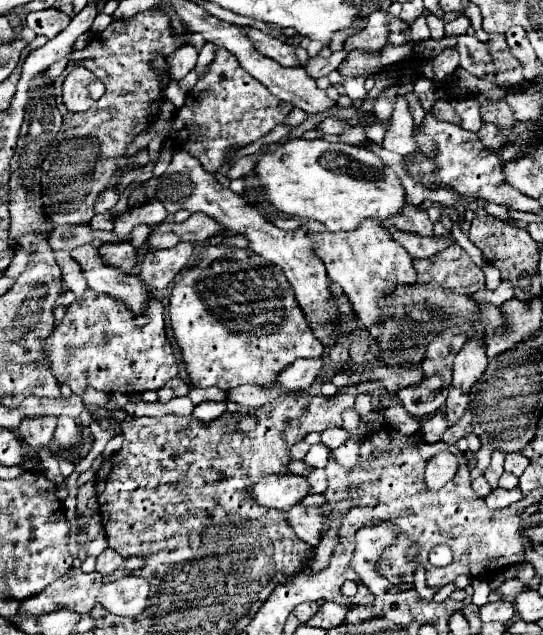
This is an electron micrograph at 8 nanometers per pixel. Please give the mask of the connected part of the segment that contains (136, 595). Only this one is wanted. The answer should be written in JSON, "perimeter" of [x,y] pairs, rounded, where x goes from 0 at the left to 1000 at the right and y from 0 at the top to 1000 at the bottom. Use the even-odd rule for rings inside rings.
{"perimeter":[[[133,894],[129,901],[122,901],[110,913],[92,920],[70,939],[41,945],[41,954],[37,954],[33,964],[52,967],[52,970],[70,970],[70,967],[99,964],[103,957],[133,957],[136,964],[162,967],[173,954],[192,954],[206,967],[227,972],[250,972],[254,967],[262,967],[265,957],[269,957],[273,929],[276,929],[273,917],[265,910],[258,910],[258,907],[254,910],[247,906],[228,907],[206,918],[192,920],[184,901],[158,904],[147,894]]]}

